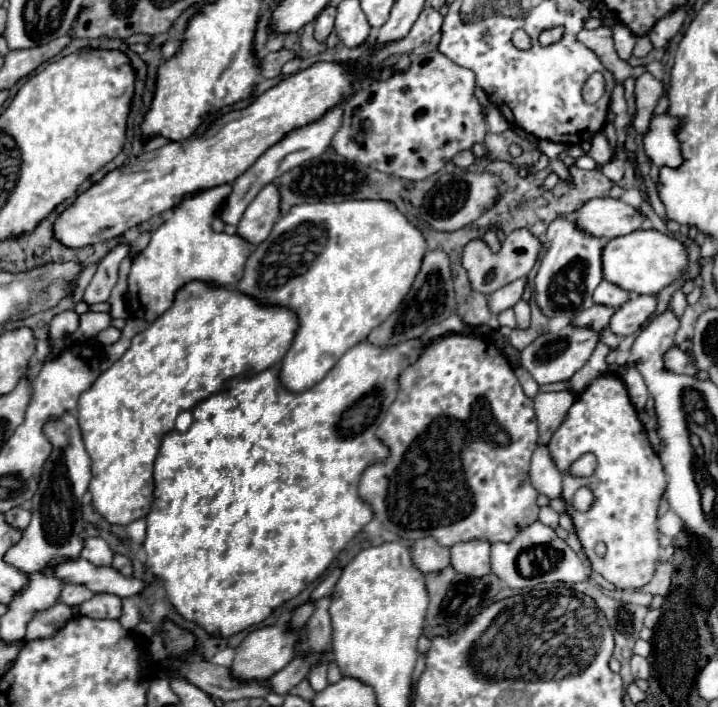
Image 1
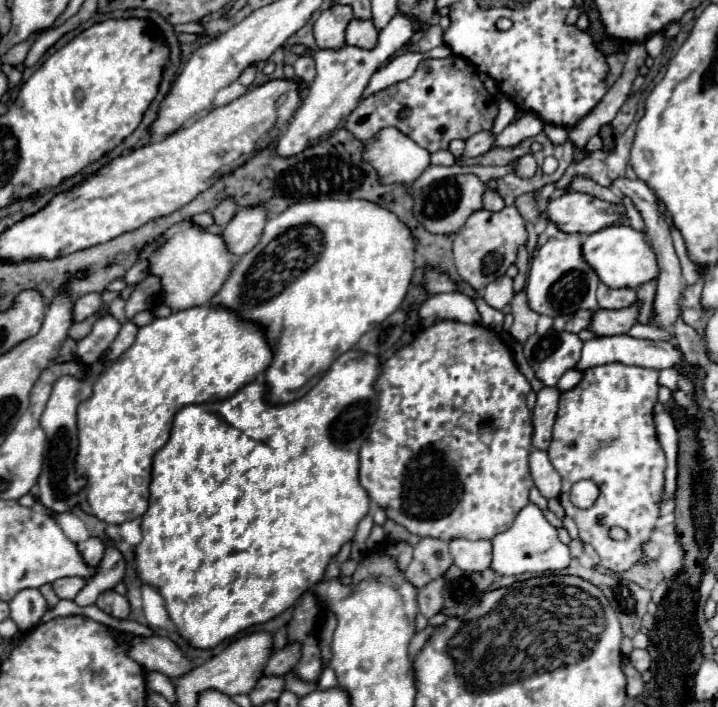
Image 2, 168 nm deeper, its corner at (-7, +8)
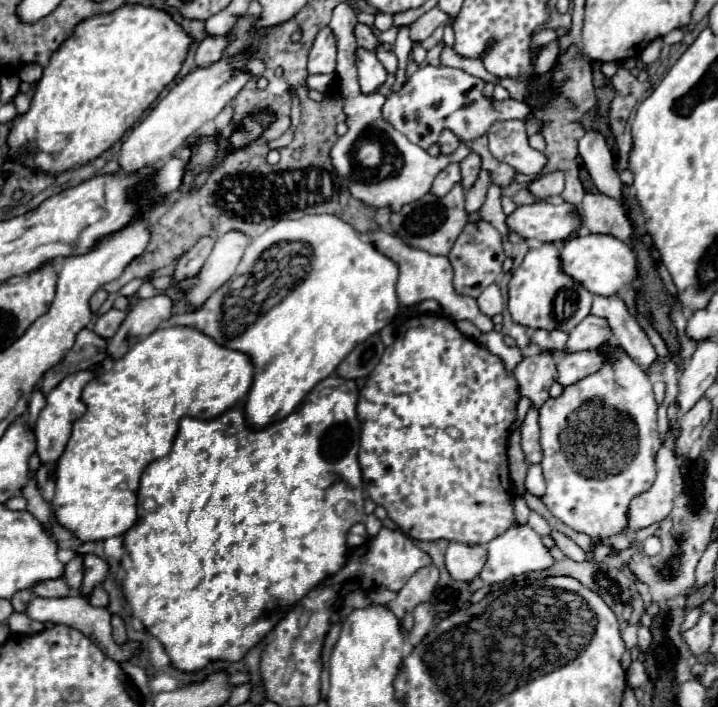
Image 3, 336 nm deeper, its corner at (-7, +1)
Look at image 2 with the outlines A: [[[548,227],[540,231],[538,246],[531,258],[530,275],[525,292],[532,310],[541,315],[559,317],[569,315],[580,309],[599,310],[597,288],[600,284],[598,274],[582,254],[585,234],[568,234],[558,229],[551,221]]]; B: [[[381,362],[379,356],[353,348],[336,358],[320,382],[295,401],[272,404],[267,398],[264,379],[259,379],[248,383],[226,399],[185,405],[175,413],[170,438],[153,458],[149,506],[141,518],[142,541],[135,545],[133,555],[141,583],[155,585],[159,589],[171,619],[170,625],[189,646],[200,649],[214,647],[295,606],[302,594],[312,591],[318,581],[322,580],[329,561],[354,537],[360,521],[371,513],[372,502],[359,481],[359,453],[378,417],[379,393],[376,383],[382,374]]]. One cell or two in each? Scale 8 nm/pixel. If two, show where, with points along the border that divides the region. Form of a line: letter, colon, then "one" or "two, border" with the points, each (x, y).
A: one
B: one

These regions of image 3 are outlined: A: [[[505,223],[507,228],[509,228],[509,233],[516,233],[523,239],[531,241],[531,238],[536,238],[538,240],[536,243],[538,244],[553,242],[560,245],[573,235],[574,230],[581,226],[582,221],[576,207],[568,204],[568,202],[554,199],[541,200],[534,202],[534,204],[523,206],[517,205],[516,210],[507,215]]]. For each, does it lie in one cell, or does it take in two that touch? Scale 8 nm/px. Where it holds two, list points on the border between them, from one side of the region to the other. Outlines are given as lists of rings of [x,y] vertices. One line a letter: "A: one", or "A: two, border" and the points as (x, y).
A: one

